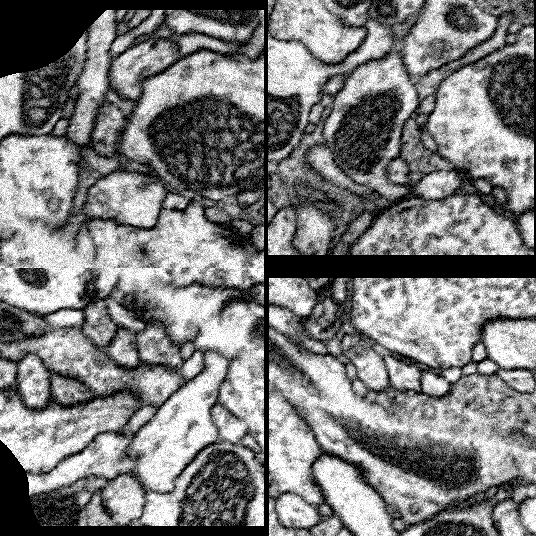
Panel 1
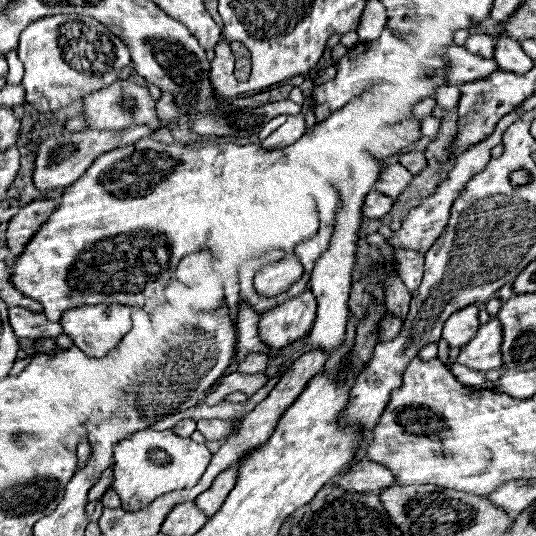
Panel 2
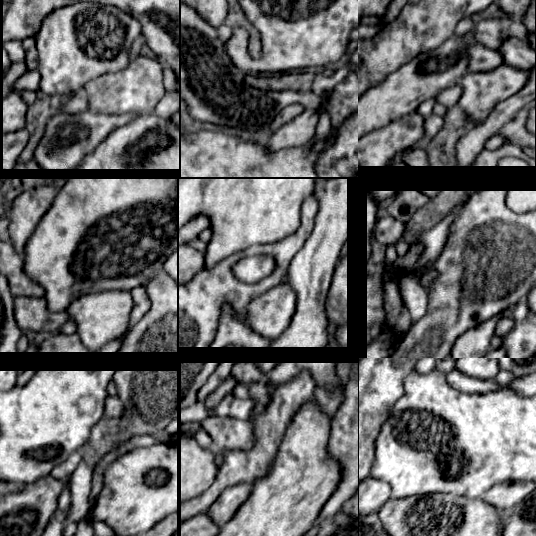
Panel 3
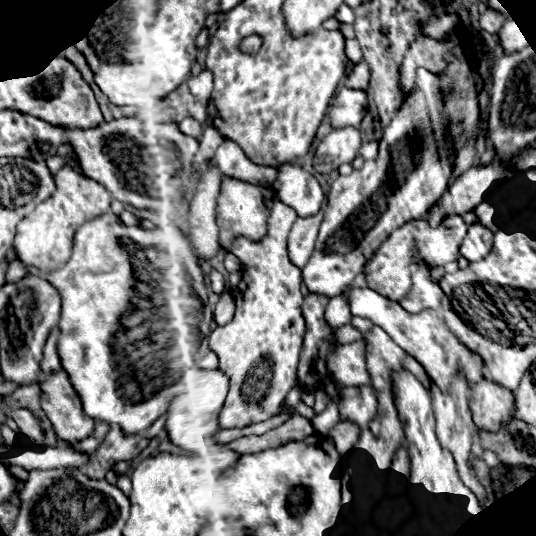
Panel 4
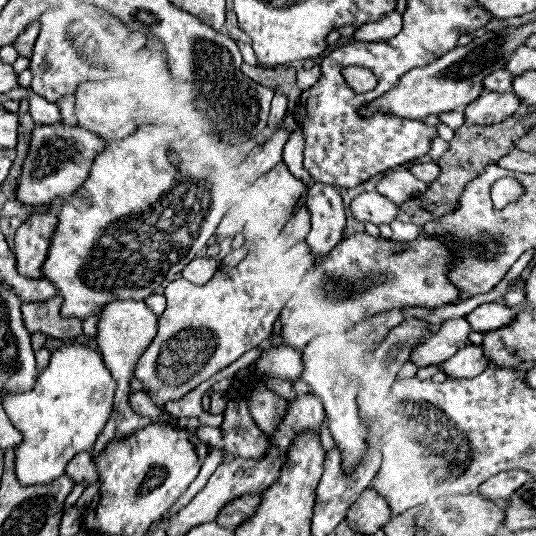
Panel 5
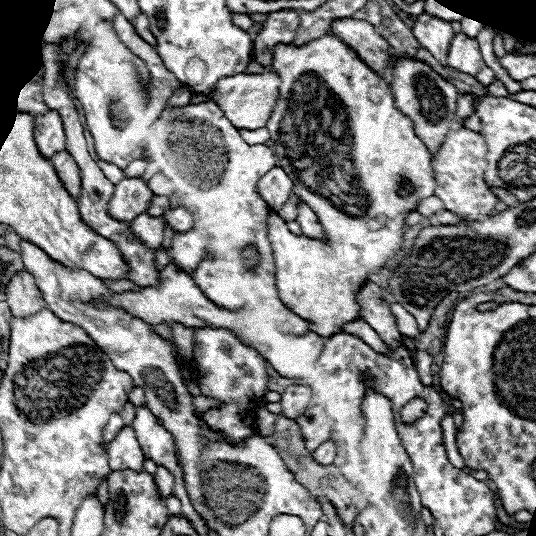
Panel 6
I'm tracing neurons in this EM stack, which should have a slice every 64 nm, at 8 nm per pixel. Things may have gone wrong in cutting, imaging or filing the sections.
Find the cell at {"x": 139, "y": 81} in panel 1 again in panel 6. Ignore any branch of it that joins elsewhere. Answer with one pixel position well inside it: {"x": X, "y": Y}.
{"x": 374, "y": 52}

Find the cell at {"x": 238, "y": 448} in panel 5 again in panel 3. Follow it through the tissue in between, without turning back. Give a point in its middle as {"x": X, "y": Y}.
{"x": 230, "y": 434}

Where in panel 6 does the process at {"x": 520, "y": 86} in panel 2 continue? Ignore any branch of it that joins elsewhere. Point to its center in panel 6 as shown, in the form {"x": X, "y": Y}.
{"x": 370, "y": 531}

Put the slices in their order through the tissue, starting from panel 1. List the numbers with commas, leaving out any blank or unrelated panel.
1, 4, 5, 6, 3, 2

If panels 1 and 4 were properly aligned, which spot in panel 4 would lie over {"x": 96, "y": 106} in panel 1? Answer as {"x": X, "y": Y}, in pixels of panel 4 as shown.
{"x": 106, "y": 456}

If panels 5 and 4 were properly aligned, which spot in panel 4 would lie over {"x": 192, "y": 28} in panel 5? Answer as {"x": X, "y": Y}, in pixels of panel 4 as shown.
{"x": 79, "y": 130}

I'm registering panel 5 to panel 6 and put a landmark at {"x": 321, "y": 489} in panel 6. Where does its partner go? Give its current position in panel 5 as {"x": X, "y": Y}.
{"x": 457, "y": 168}

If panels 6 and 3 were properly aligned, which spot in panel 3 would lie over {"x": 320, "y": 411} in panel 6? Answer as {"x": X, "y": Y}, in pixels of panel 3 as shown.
{"x": 397, "y": 205}

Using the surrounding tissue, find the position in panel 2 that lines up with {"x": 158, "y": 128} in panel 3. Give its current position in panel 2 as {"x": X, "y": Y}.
{"x": 149, "y": 150}

